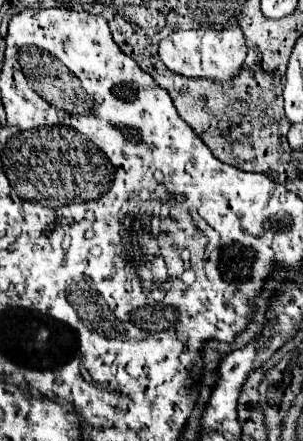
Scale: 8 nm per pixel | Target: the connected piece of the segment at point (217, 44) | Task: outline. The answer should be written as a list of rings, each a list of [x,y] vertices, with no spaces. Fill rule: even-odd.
[[[239,25],[221,31],[209,31],[209,29],[173,31],[169,37],[165,37],[159,43],[159,57],[167,65],[167,69],[183,77],[211,79],[215,83],[231,81],[241,71],[245,55],[247,55],[247,43],[243,29]]]

